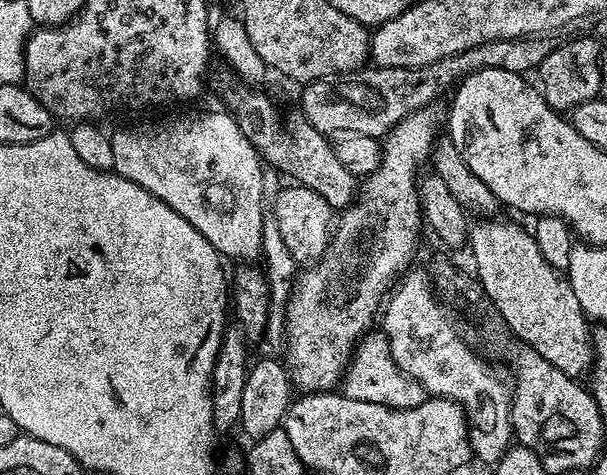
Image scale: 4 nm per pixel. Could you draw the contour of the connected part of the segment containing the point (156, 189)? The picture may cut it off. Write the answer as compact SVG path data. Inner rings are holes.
M223 112L224 113L196 113L193 115L193 117L168 117L165 119L165 121L148 121L145 123L145 125L132 125L129 127L129 129L120 129L117 131L117 133L113 132L111 134L111 139L112 146L114 147L114 172L116 172L119 177L130 179L130 183L138 183L138 187L142 187L146 191L150 191L150 195L154 195L158 199L162 199L162 203L166 203L169 205L169 207L171 207L171 209L178 211L178 215L182 215L182 219L186 219L186 223L191 223L191 225L194 226L197 231L202 231L202 235L206 238L206 240L211 243L211 245L214 246L214 248L218 250L219 253L225 258L237 257L237 259L240 260L240 263L252 263L255 262L252 260L254 260L255 257L257 260L262 253L261 231L262 227L264 226L264 214L266 212L265 208L262 207L262 204L264 204L264 198L262 197L262 175L264 165L260 154L257 153L256 149L250 143L250 139L246 139L246 135L242 131L240 124L236 122L236 118L232 116L231 112Z

